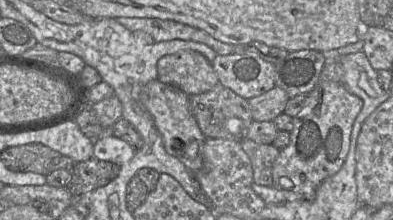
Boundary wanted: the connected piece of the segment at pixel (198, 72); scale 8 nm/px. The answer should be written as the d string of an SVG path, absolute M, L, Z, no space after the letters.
M180 51L160 58L157 79L188 96L204 93L218 84L212 63L196 51Z

